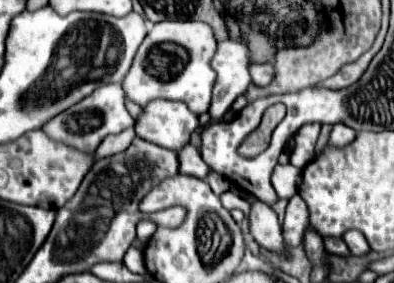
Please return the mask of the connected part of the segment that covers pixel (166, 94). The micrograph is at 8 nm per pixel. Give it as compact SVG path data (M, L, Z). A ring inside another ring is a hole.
M203 21L155 23L141 43L127 77L123 79L127 97L141 107L151 103L151 99L183 101L193 113L205 113L211 105L211 87L215 85L215 69L211 67L215 47L215 33Z

